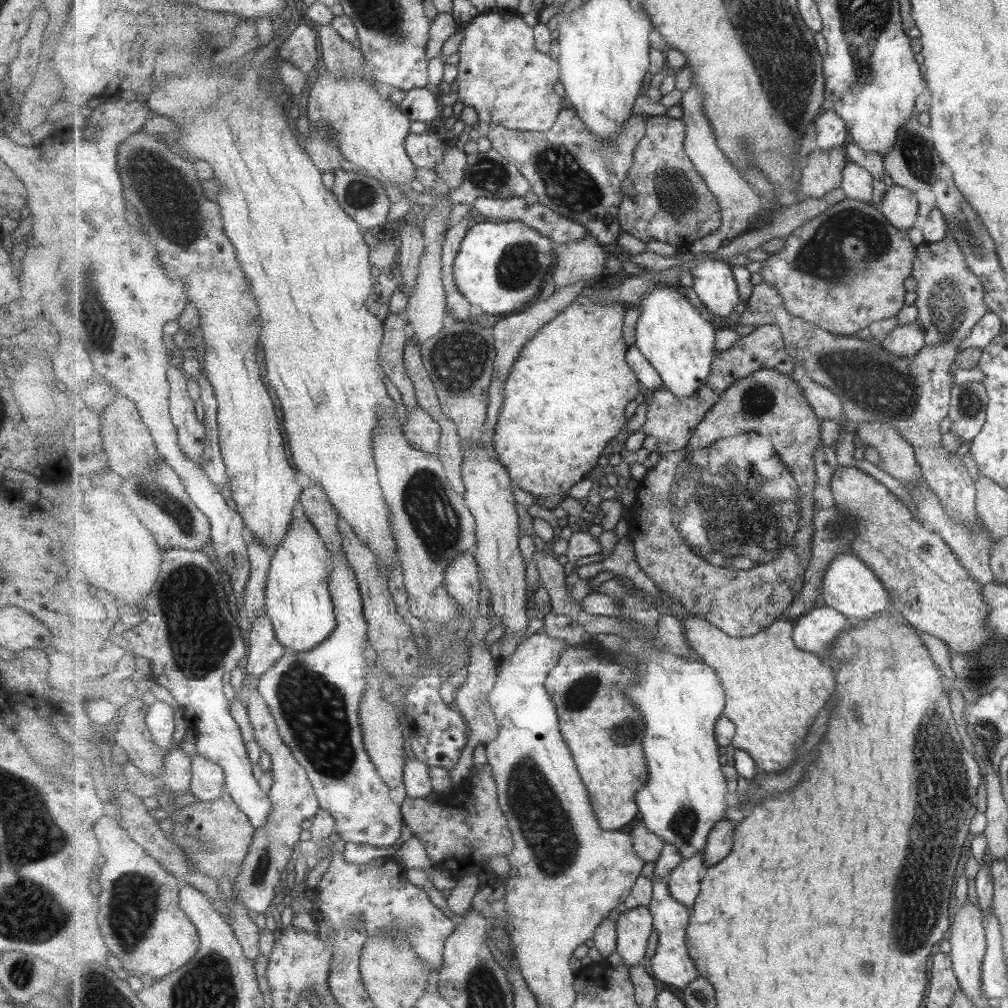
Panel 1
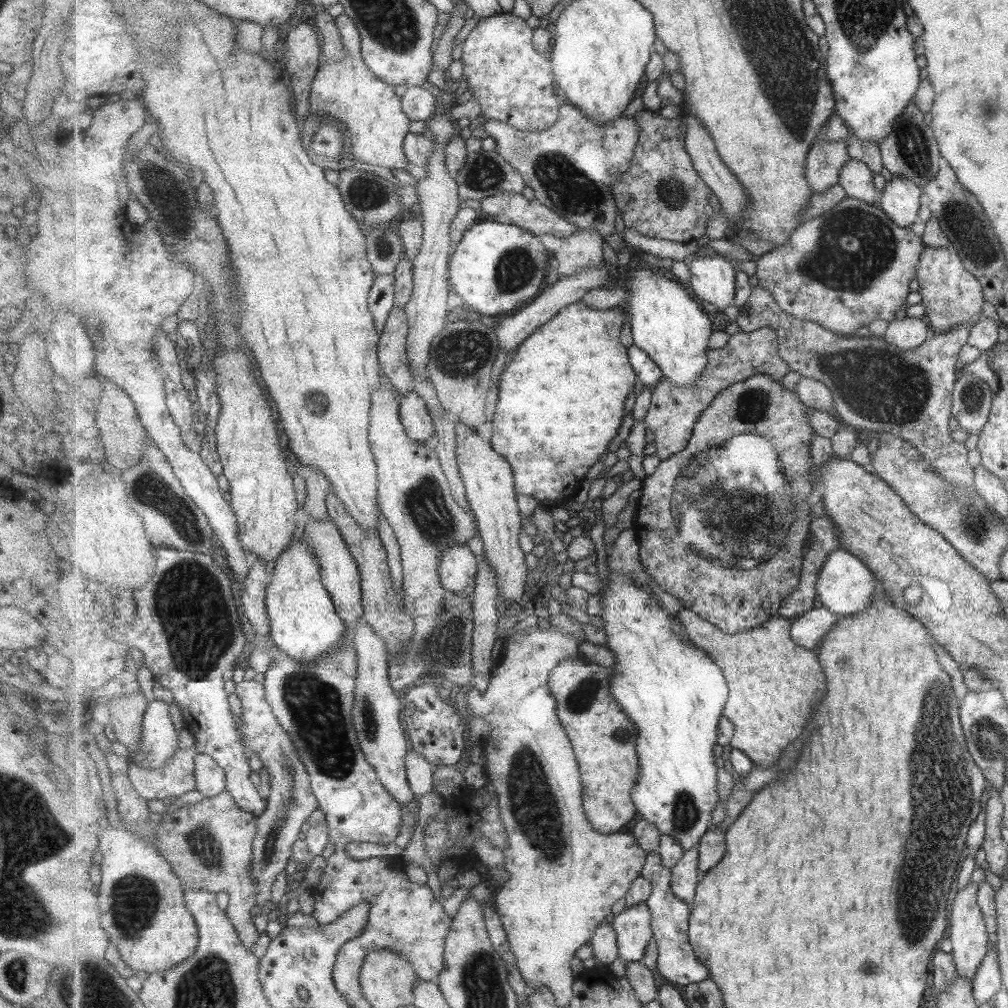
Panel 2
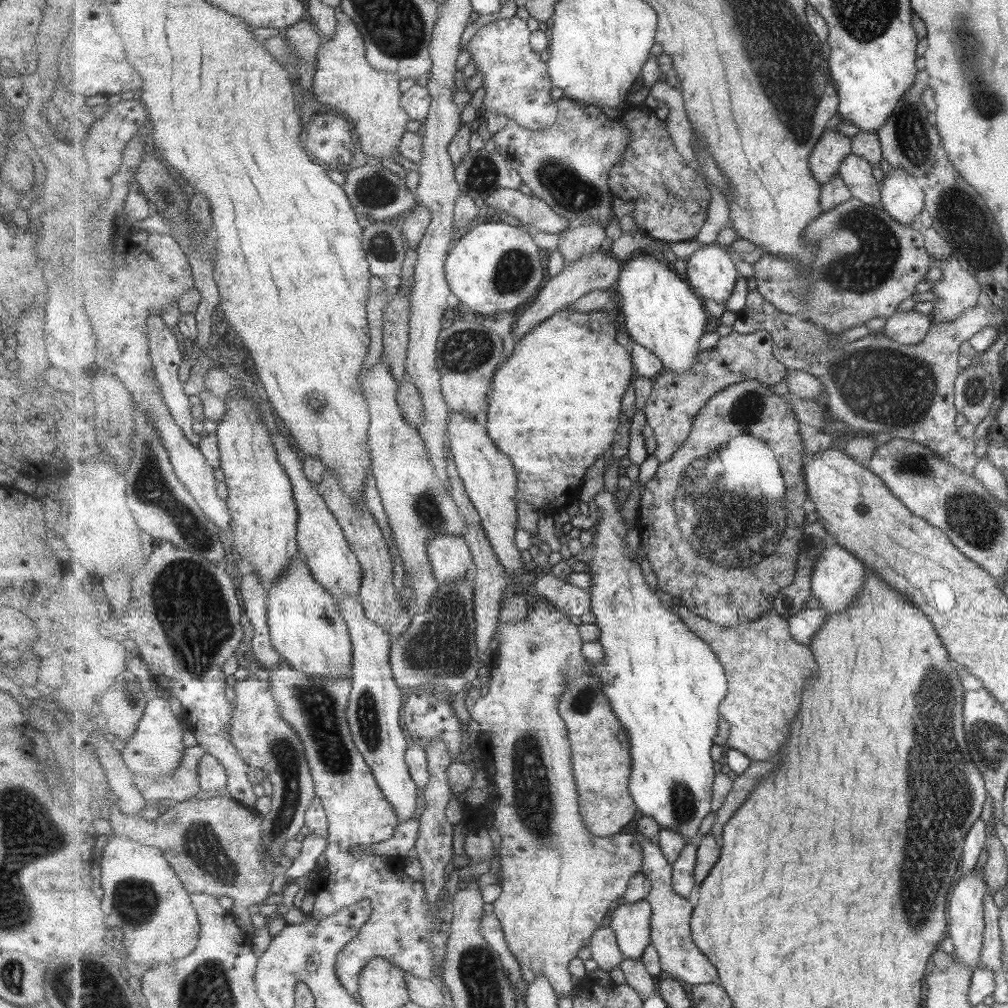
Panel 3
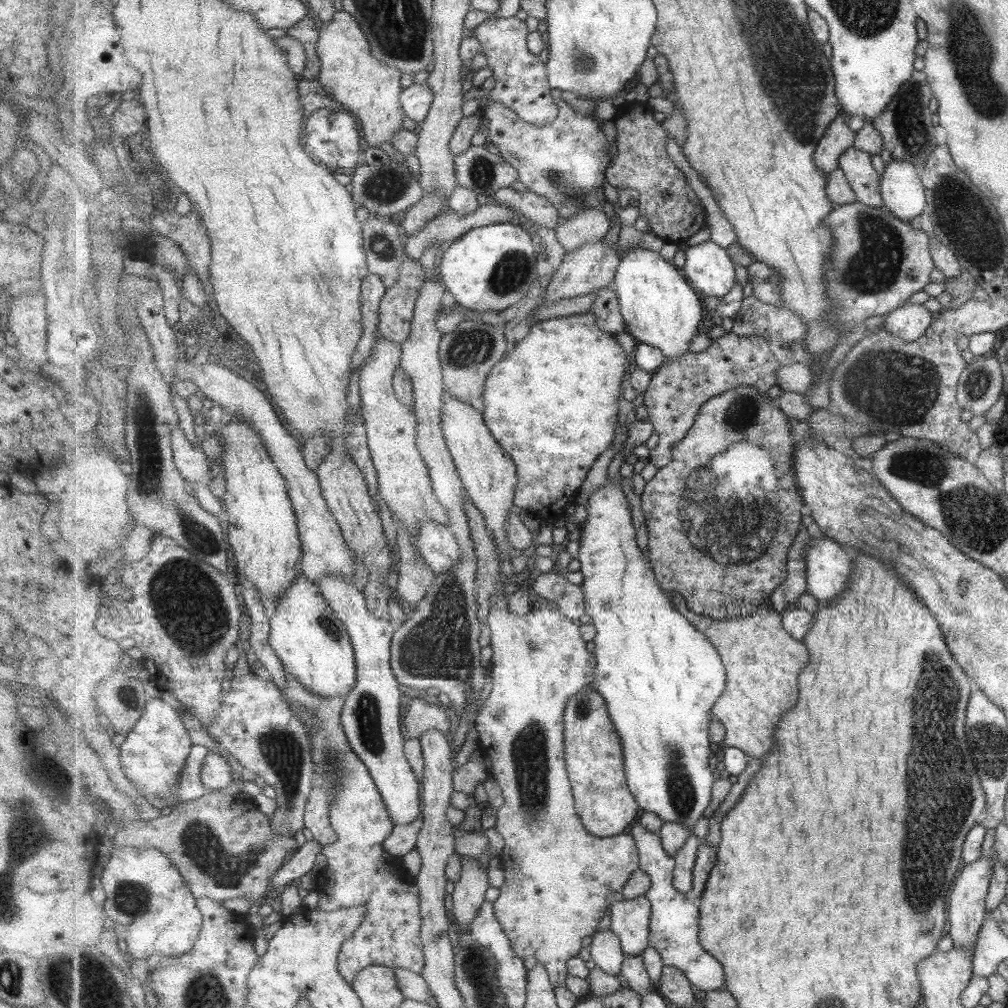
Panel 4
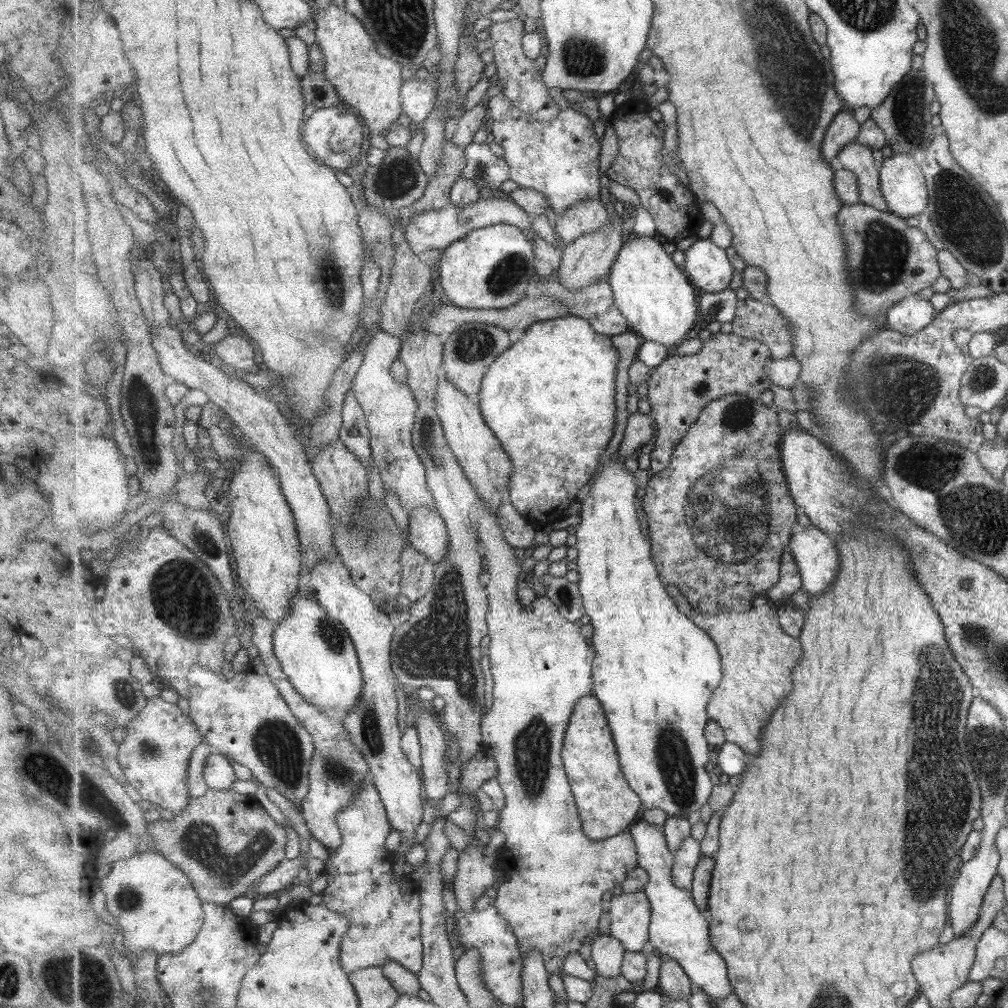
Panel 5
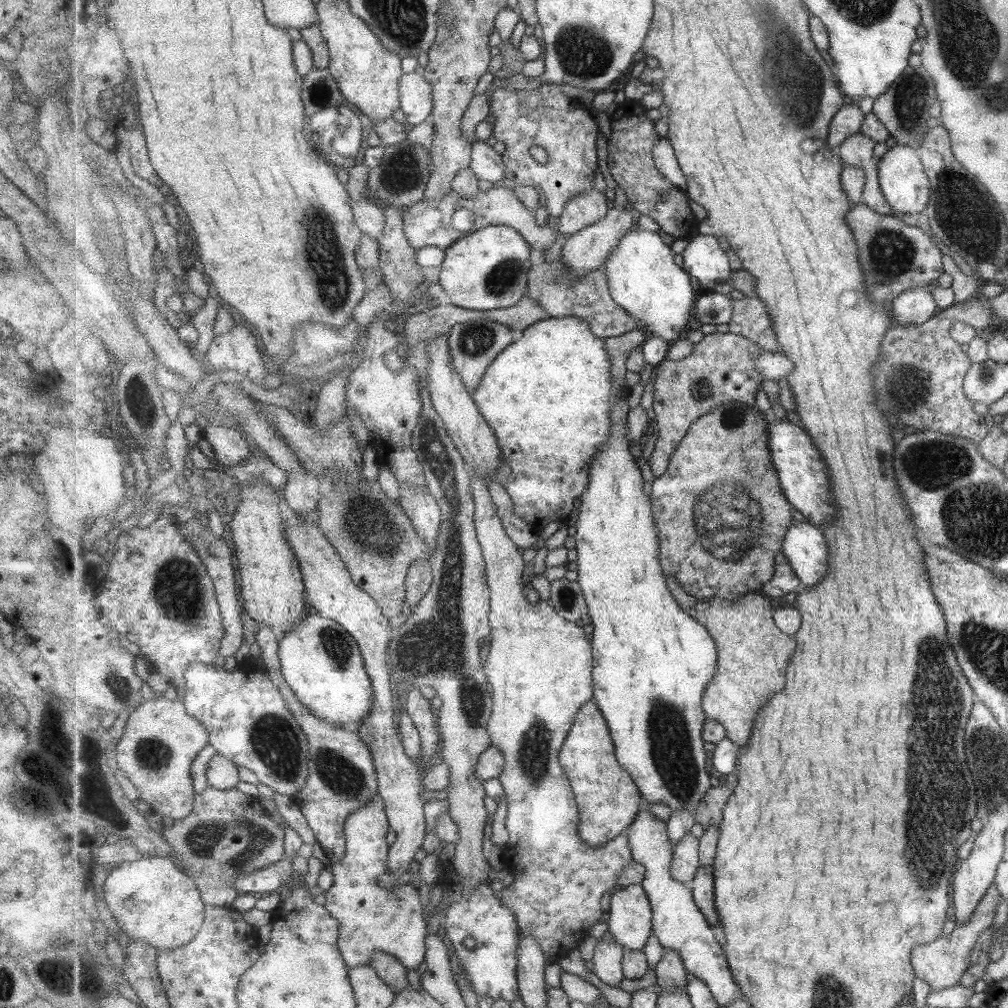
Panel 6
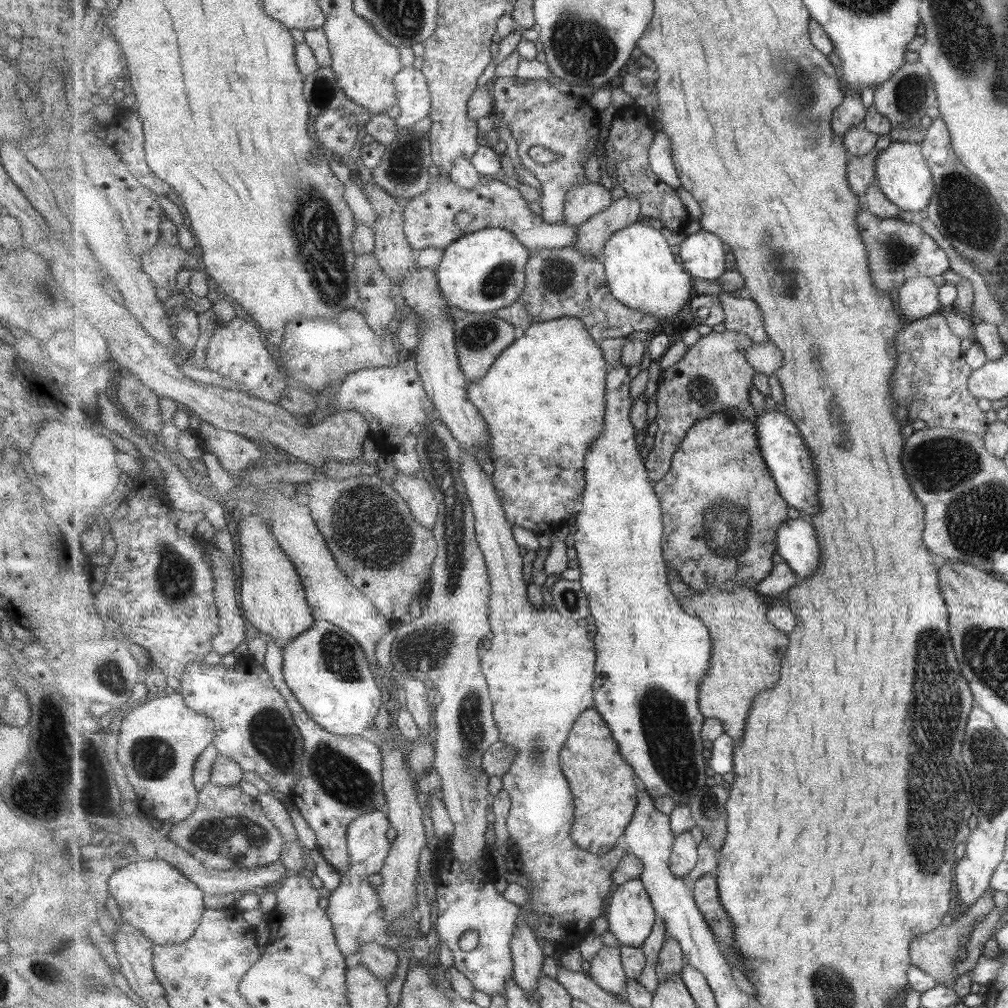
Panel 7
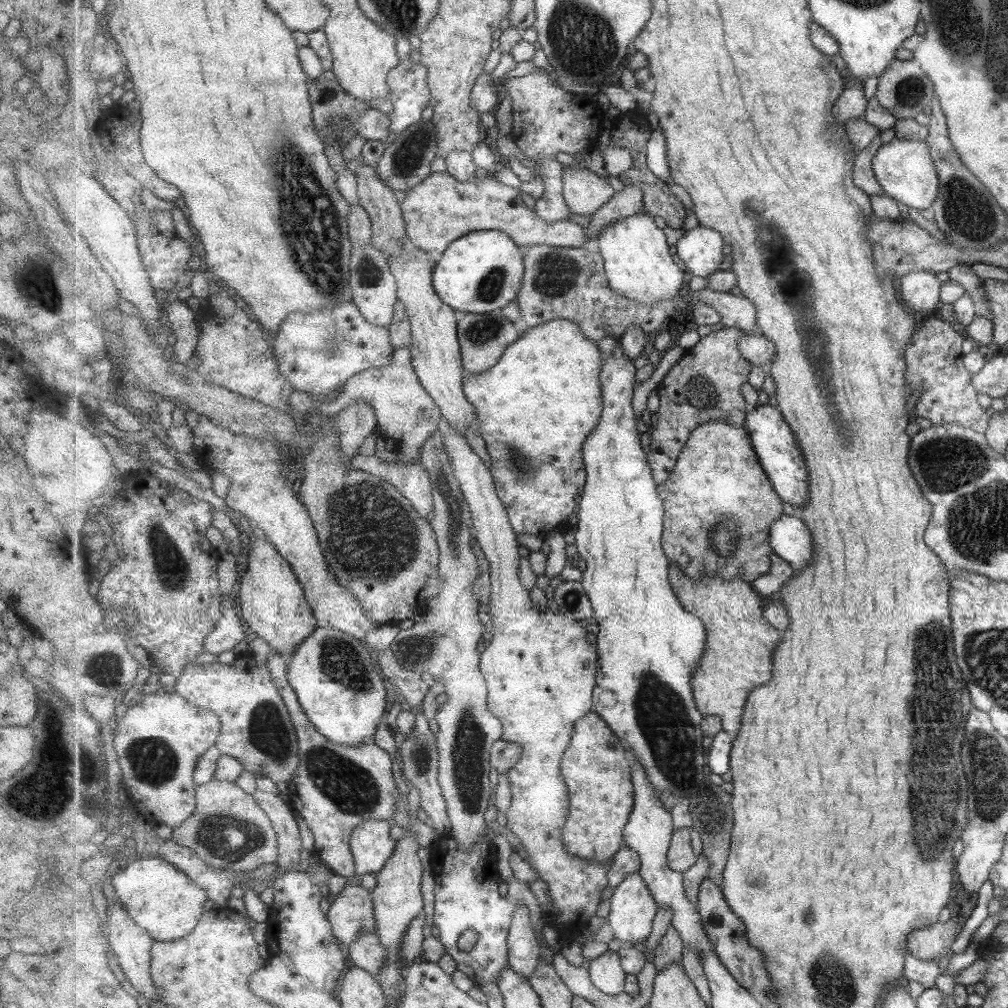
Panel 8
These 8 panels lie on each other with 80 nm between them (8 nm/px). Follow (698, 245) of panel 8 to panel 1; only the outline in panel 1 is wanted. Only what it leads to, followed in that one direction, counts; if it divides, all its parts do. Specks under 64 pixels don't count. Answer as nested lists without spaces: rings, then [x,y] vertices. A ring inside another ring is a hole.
[[[708,260],[693,270],[693,286],[703,306],[719,316],[731,316],[742,296],[732,262]]]

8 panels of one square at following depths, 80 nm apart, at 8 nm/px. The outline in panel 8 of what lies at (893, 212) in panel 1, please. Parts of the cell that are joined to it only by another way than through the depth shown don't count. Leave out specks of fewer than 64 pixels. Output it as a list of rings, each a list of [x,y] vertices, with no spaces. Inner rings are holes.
[[[900,138],[881,145],[874,158],[875,180],[887,197],[895,199],[908,208],[927,214],[937,197],[939,180],[929,146],[922,141]]]

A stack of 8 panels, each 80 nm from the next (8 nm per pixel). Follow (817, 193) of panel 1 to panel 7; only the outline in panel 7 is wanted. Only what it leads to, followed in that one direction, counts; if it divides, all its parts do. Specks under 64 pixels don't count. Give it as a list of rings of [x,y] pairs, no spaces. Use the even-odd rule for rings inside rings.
[[[859,92],[847,93],[843,105],[835,110],[832,126],[835,134],[845,136],[852,128],[863,126],[867,119],[868,109]]]

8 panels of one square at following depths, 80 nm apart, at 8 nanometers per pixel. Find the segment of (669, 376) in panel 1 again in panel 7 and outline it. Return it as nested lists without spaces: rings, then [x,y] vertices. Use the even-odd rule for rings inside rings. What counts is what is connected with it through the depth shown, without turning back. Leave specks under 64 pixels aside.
[[[644,219],[610,238],[601,258],[615,298],[633,310],[656,316],[661,324],[665,324],[673,320],[694,298],[694,277],[681,264],[677,264],[675,254],[671,252],[673,248],[665,236],[655,227],[649,226]]]

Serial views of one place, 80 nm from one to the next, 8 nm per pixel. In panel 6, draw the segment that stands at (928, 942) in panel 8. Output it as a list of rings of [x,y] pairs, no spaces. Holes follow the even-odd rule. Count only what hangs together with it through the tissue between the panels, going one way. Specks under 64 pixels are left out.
[[[991,884],[987,892],[983,894],[982,900],[978,902],[974,913],[966,919],[963,924],[955,925],[949,936],[940,934],[935,942],[914,946],[910,952],[910,965],[914,966],[915,976],[927,983],[930,992],[941,990],[942,988],[951,988],[958,984],[959,979],[966,972],[969,966],[969,951],[975,942],[979,932],[983,932],[992,924],[995,916],[995,908],[1002,901],[1002,895],[994,884]]]

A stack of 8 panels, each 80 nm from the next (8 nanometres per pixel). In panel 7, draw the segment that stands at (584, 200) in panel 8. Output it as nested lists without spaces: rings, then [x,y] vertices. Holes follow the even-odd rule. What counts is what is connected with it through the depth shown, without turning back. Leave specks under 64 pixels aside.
[[[599,182],[571,187],[567,193],[566,209],[564,210],[564,224],[580,227],[585,222],[607,210],[613,204],[611,191],[603,188]]]

